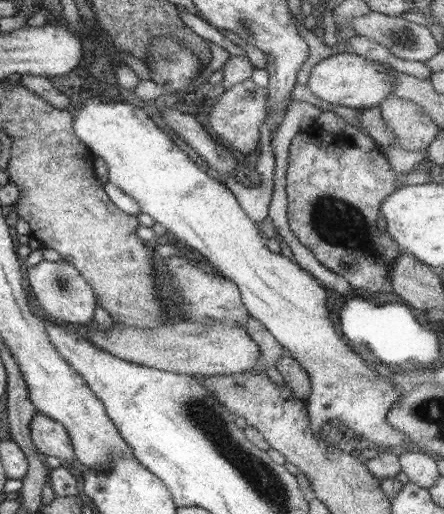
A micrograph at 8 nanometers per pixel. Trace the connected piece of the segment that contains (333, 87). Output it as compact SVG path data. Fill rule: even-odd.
M353 52L335 53L311 67L305 85L315 98L323 102L352 109L375 107L387 95L391 95L392 82L388 76L391 71L393 69L386 64L366 60Z

